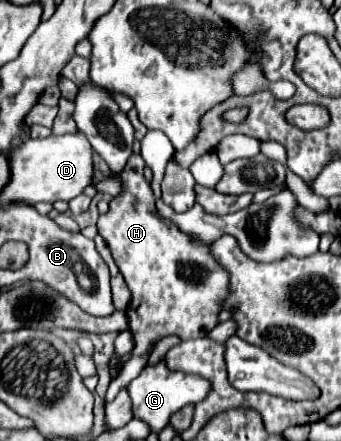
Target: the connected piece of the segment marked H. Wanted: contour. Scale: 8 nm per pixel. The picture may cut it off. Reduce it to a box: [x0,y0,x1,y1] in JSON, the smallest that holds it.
[98,153,230,355]

